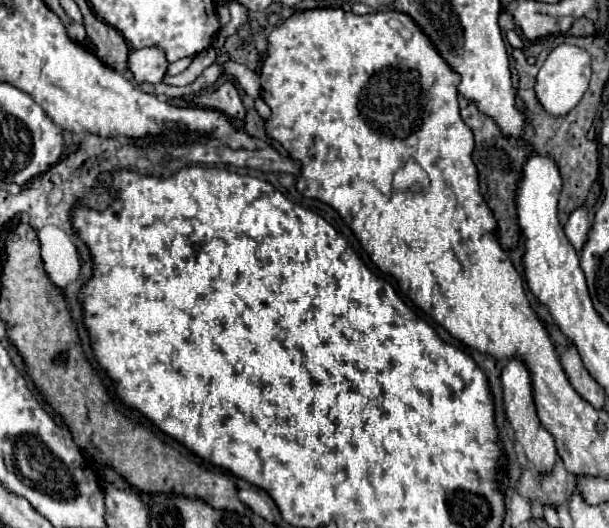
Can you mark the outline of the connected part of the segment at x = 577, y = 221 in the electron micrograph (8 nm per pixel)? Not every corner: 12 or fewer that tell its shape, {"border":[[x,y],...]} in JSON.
{"border":[[584,208],[570,214],[564,232],[580,252],[590,222]]}

